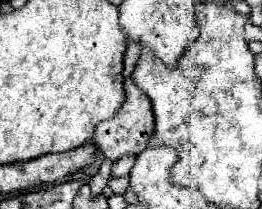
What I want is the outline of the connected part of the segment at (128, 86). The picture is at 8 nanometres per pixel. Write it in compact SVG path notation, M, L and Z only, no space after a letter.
M128 42L126 48L126 56L124 56L124 94L126 100L120 106L120 110L116 112L116 116L112 120L104 120L96 126L92 140L96 142L96 146L104 152L106 158L118 160L126 154L140 154L146 148L146 142L154 130L154 112L152 112L152 104L148 100L148 96L134 84L132 80L132 70L136 66L136 60L140 56L140 44L138 42Z

